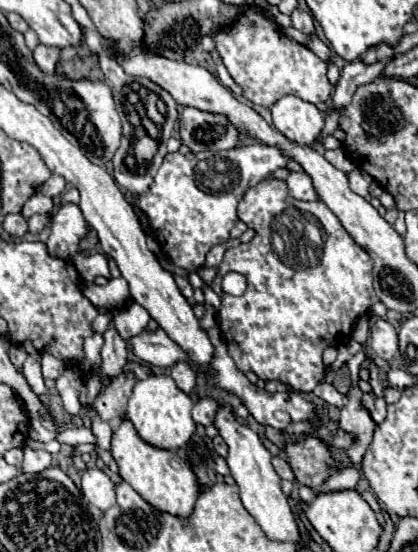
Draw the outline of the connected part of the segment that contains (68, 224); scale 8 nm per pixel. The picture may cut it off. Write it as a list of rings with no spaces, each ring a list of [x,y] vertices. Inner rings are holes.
[[[66,203],[52,219],[48,251],[54,257],[70,259],[78,253],[78,243],[88,235],[88,223],[76,203]]]

